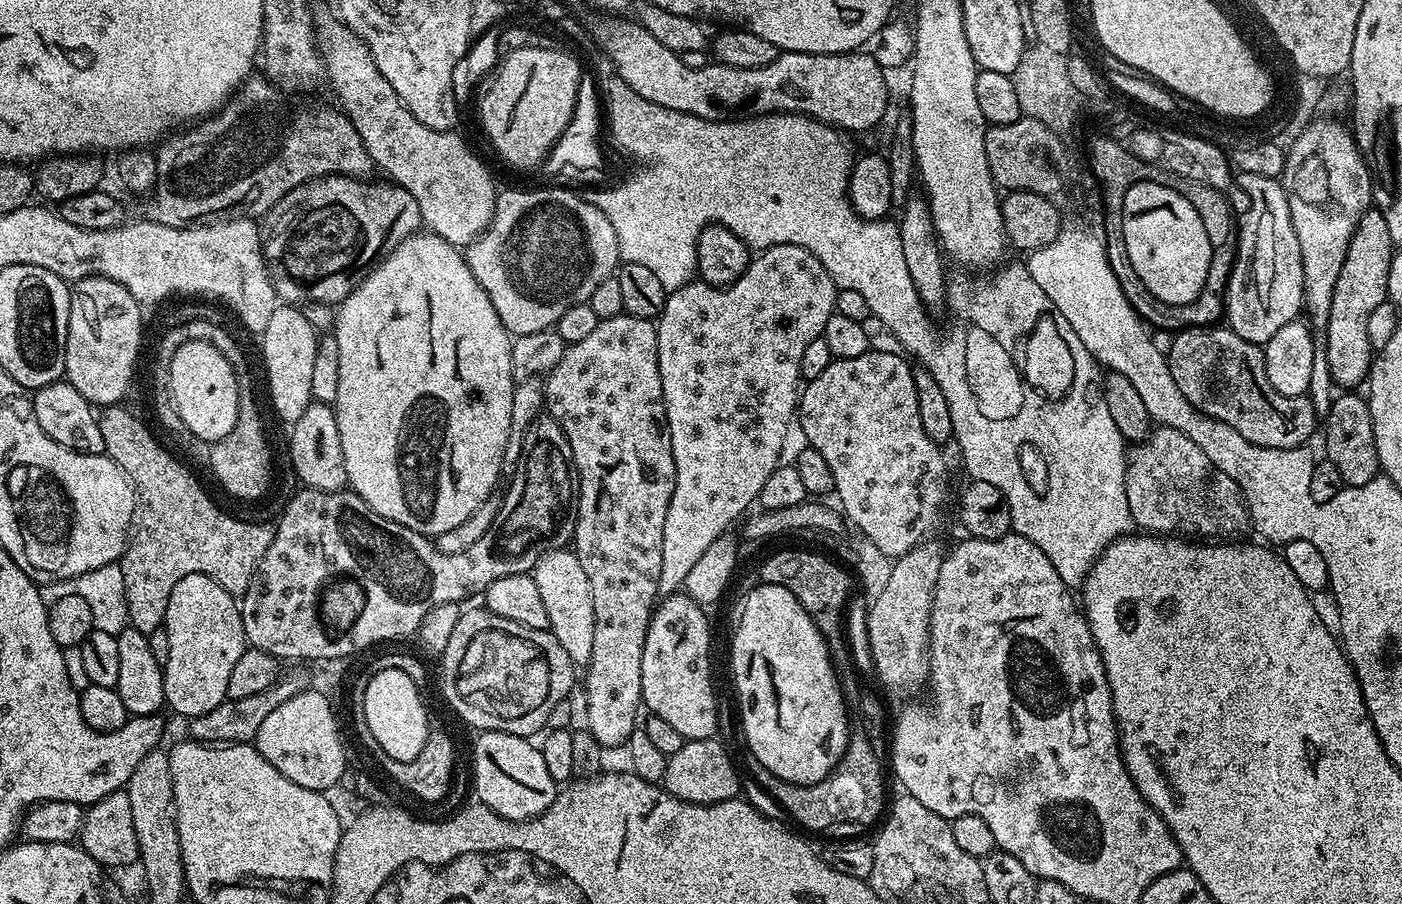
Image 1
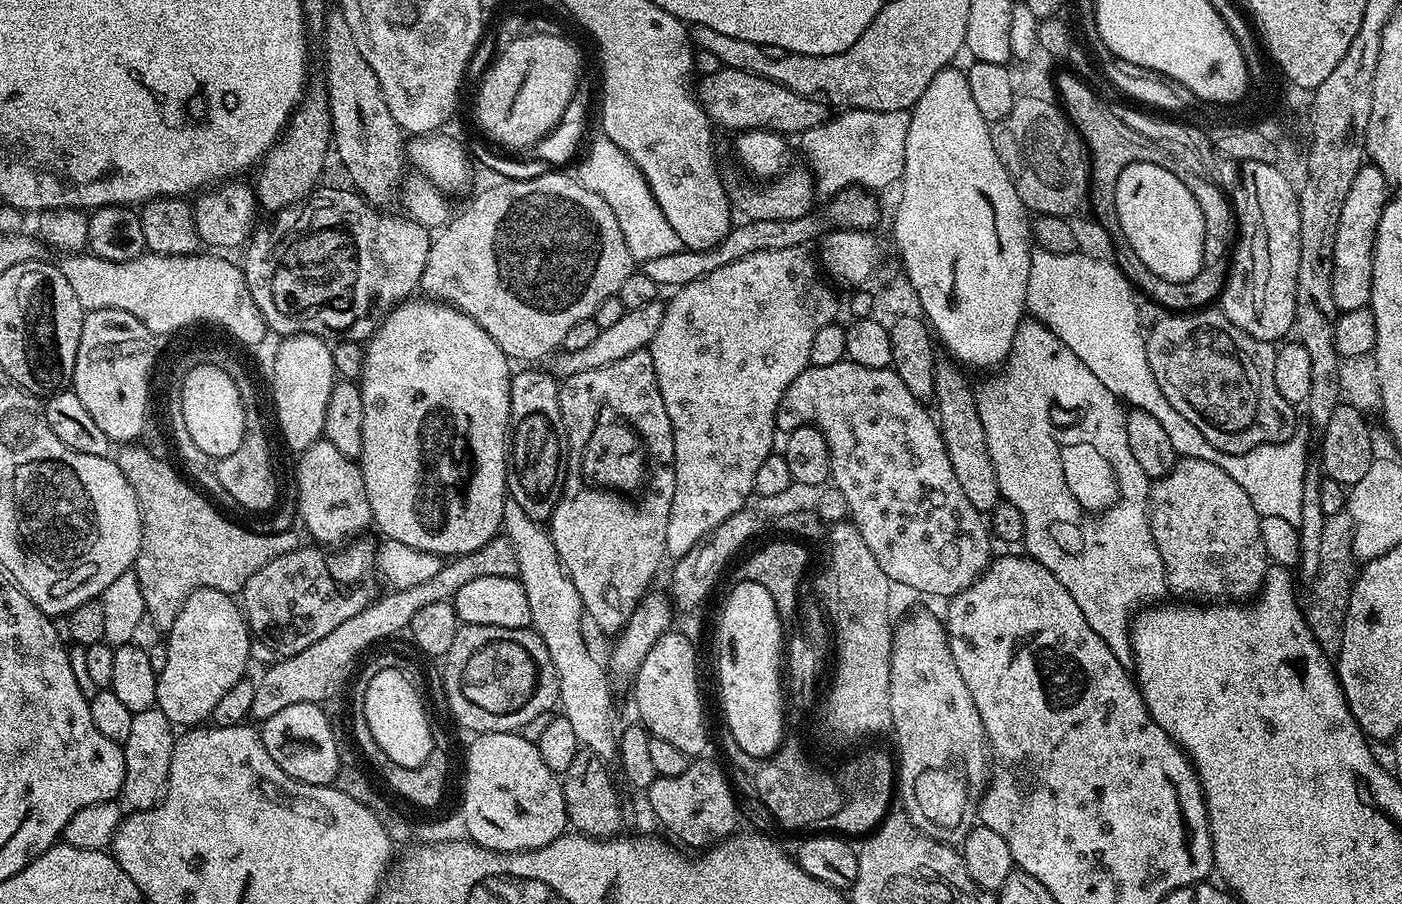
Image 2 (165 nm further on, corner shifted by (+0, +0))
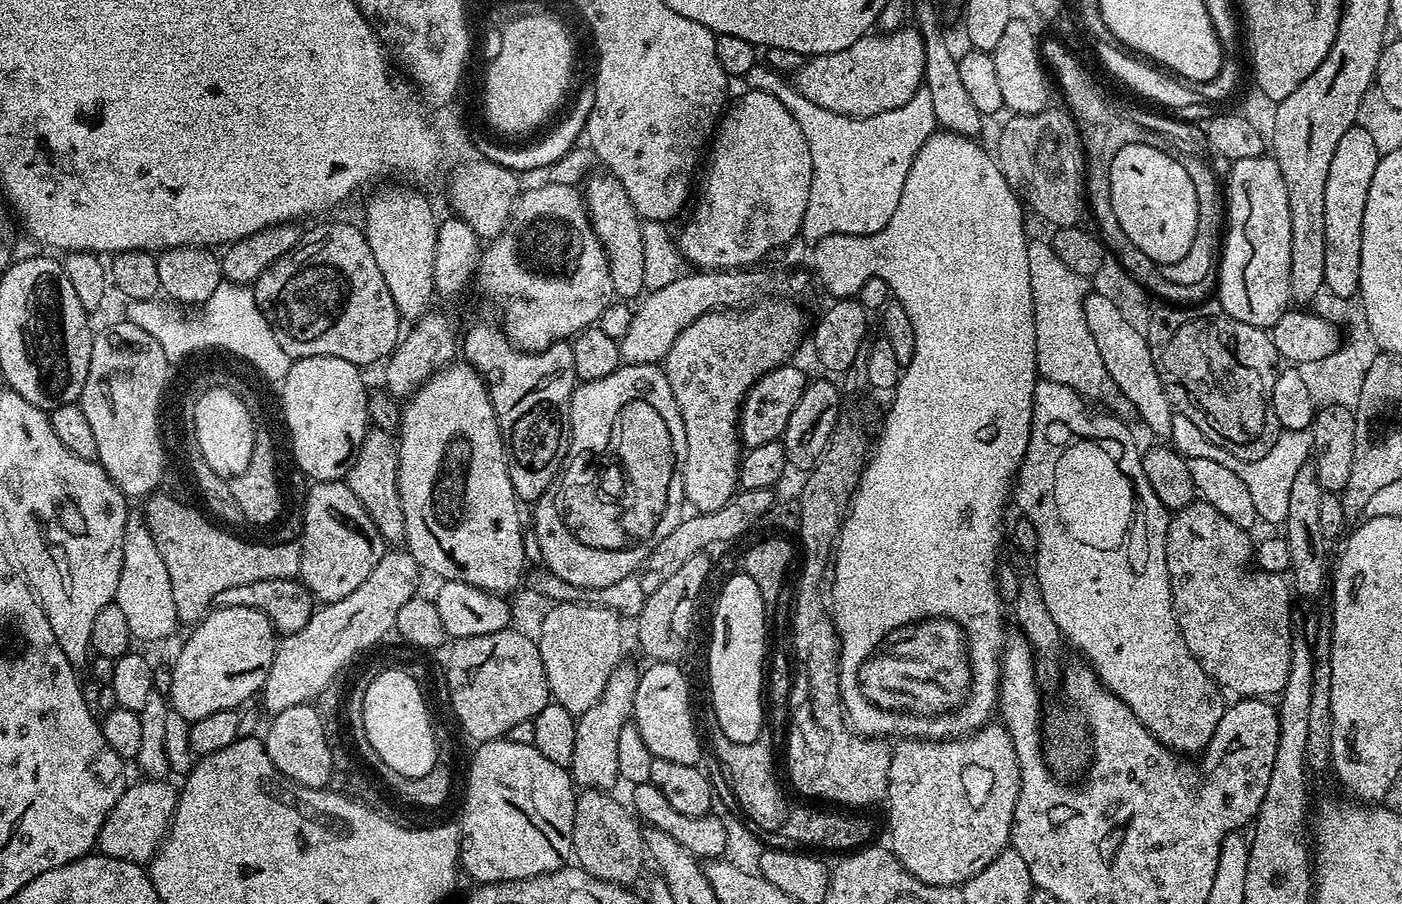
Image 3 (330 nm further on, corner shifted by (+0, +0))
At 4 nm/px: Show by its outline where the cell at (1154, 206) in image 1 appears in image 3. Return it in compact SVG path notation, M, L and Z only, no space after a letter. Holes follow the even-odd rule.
M1123 146L1115 155L1114 162L1110 162L1110 193L1115 215L1122 230L1126 230L1126 238L1130 238L1146 258L1161 266L1174 266L1186 258L1190 246L1194 246L1194 234L1200 229L1200 219L1196 187L1178 161L1151 146Z

